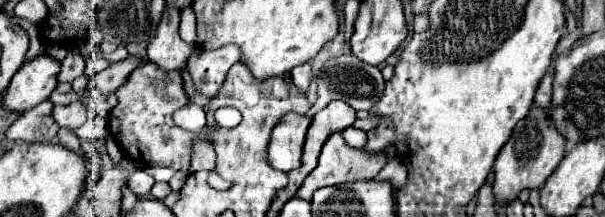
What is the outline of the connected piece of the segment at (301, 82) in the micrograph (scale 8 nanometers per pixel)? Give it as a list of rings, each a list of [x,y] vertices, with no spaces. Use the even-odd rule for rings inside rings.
[[[309,64],[297,66],[297,68],[291,72],[291,80],[293,80],[293,84],[295,84],[301,92],[307,92],[309,82],[311,82],[311,66],[309,66]]]

